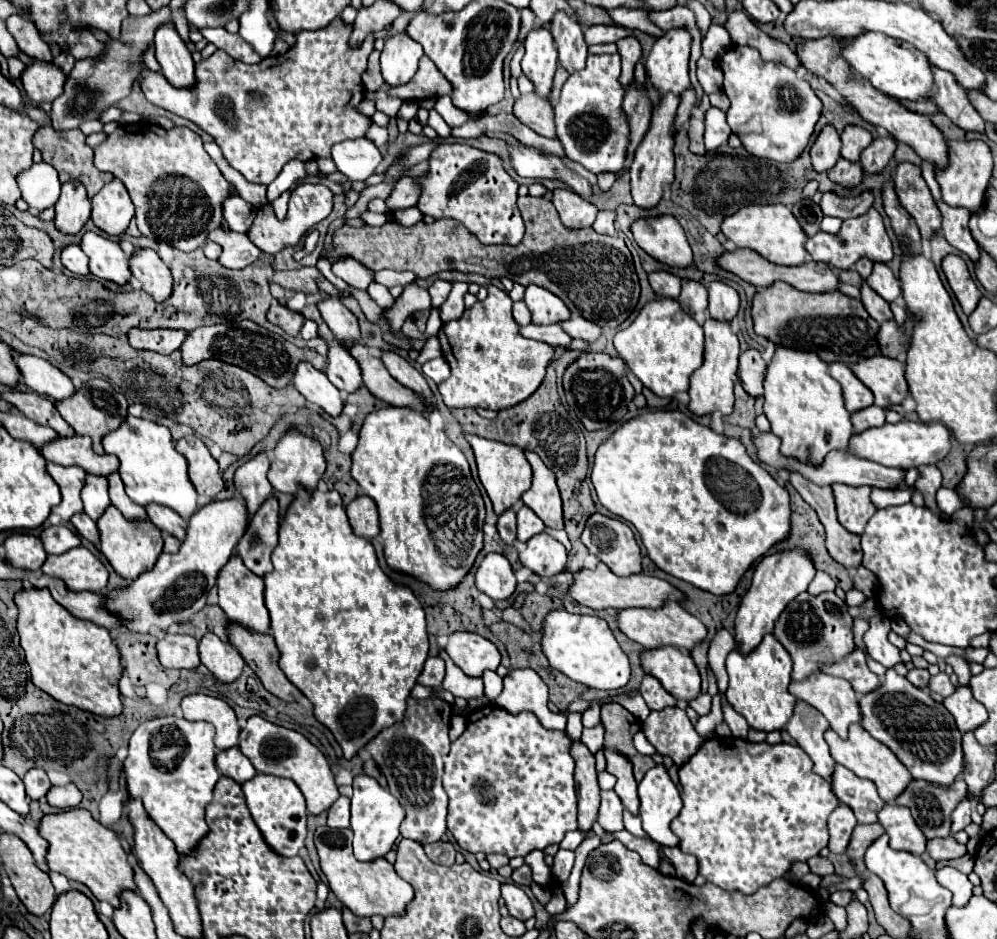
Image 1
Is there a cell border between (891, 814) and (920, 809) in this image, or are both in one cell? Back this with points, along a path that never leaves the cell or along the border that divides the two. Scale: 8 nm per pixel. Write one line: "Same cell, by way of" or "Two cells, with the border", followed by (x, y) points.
Two cells, with the border (895, 802), (897, 805), (910, 809), (915, 823), (917, 823), (919, 829), (921, 829), (928, 840)

